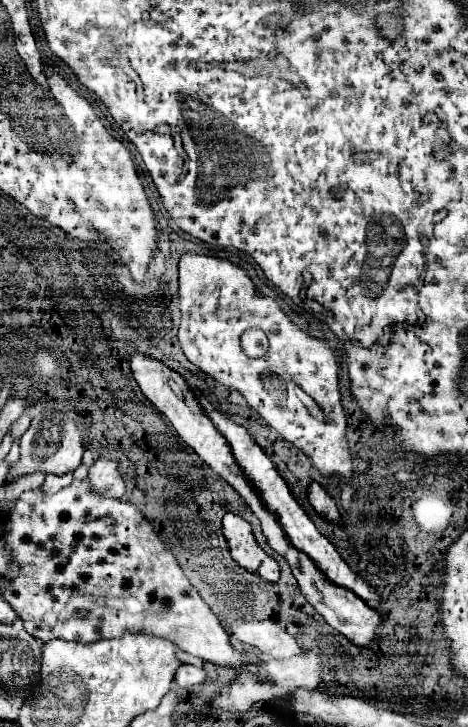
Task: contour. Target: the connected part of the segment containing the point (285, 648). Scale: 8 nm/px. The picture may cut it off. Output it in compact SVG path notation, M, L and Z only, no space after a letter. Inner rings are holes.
M240 621L232 629L232 635L238 635L240 641L256 646L262 653L274 659L288 659L302 651L296 639L288 635L286 629L274 621L260 621L260 623Z

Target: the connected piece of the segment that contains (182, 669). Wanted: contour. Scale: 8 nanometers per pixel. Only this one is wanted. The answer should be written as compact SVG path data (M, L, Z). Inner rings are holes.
M182 664L178 667L176 675L174 675L174 681L182 689L192 689L192 687L202 685L204 683L204 677L206 677L206 674L203 669L190 664Z

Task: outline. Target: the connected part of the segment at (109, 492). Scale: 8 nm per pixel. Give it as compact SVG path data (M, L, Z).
M102 457L88 469L88 481L94 491L98 491L104 497L120 499L124 495L124 481L118 471L118 463Z

